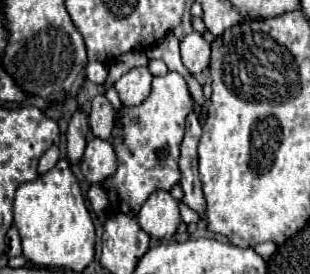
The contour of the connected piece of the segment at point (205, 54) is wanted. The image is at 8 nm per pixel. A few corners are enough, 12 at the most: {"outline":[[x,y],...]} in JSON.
{"outline":[[195,31],[181,41],[183,65],[193,75],[209,67],[209,43]]}

